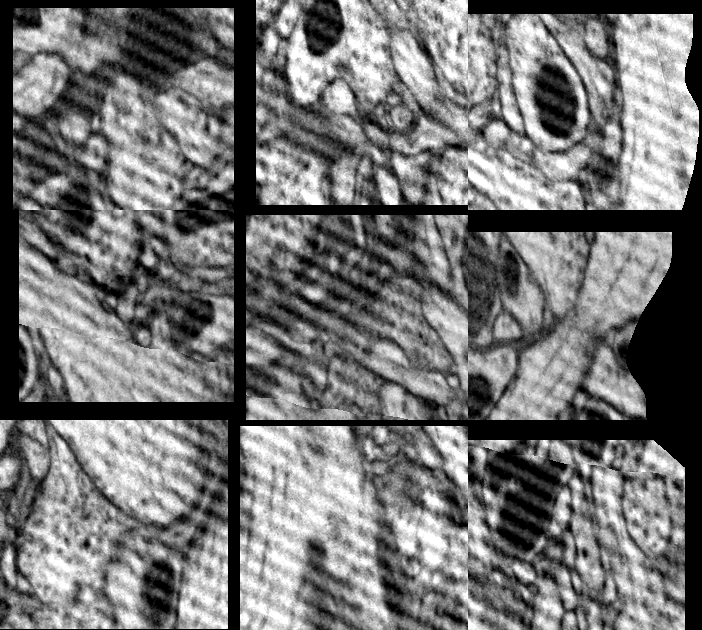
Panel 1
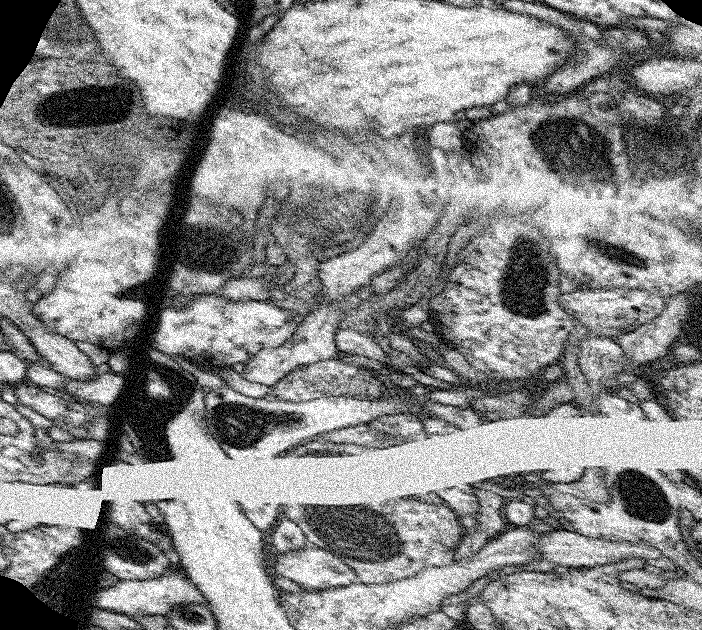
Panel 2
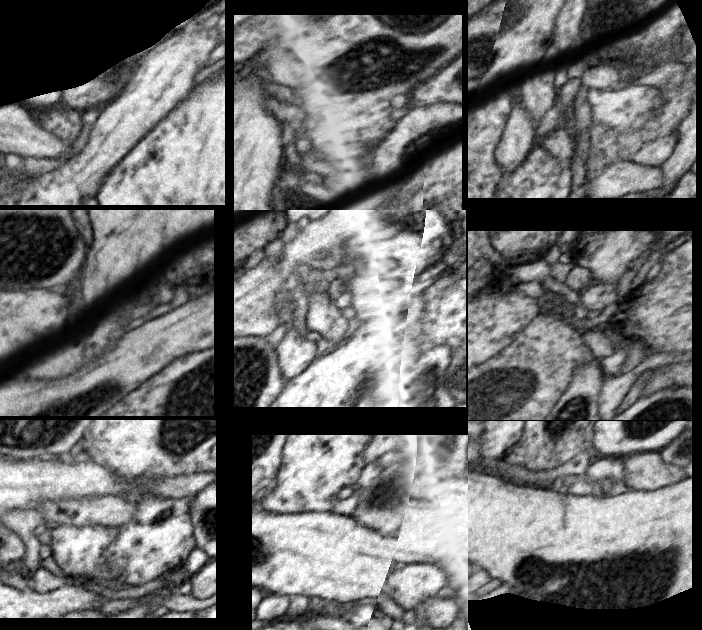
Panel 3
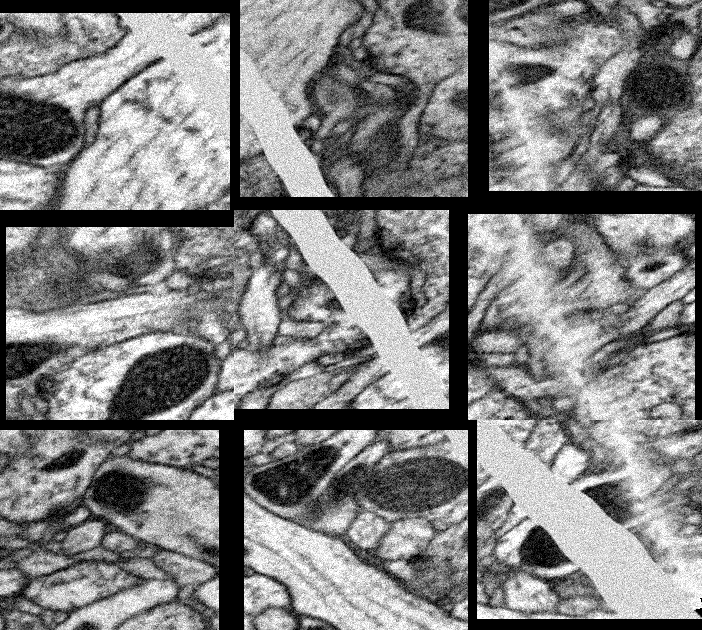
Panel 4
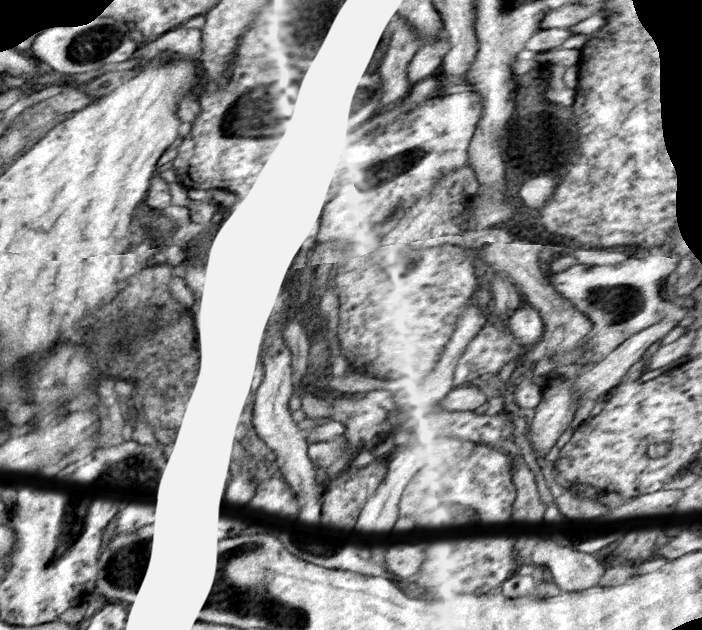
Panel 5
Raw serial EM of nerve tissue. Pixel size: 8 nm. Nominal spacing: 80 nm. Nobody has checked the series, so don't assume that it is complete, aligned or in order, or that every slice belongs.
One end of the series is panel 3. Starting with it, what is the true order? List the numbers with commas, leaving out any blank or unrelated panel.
3, 4, 5, 2, 1

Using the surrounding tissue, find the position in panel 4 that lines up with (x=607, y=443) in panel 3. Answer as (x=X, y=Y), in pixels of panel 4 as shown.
(x=503, y=559)

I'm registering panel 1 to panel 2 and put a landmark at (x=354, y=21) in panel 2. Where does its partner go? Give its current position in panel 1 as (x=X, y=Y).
(x=105, y=461)

